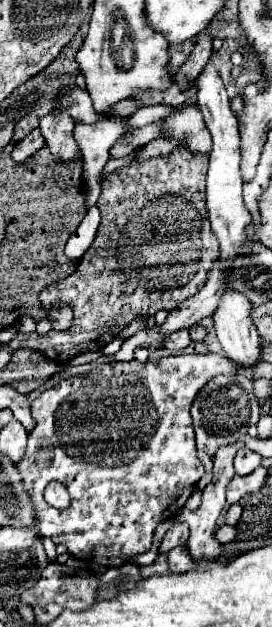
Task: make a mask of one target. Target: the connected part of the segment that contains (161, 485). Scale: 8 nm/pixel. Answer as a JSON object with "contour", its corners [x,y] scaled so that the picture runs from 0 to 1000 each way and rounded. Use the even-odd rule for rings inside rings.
{"contour":[[[750,561],[750,565],[632,565],[596,571],[581,581],[537,577],[515,581],[507,574],[485,577],[434,577],[434,581],[397,581],[397,584],[353,584],[338,593],[301,596],[301,600],[265,600],[250,606],[228,606],[221,612],[206,612],[199,619],[162,622],[110,648],[118,648],[118,667],[132,667],[132,679],[125,686],[103,689],[103,711],[96,711],[96,724],[88,730],[59,740],[59,750],[81,759],[88,769],[88,781],[103,781],[103,791],[118,794],[118,813],[125,813],[125,836],[140,839],[154,855],[191,858],[199,868],[235,868],[250,874],[250,880],[301,893],[309,900],[360,900],[382,906],[419,906],[441,903],[456,896],[478,896],[493,887],[529,884],[559,874],[559,855],[574,839],[654,820],[676,807],[676,801],[691,797],[691,791],[706,788],[713,775],[728,772],[728,766],[750,756],[750,743],[721,727],[721,708],[713,708],[713,683],[706,683],[706,667],[699,667],[699,651],[706,641],[721,635],[721,625],[743,622],[772,606],[787,606],[794,600],[875,600],[882,593],[904,593],[904,600],[926,600],[926,593],[941,590],[941,584],[882,584],[875,577],[853,577],[846,571],[816,568],[816,565],[779,565],[779,561]],[[213,766],[228,769],[250,785],[257,785],[257,807],[235,813],[191,810],[169,804],[162,797],[162,778],[176,769]]]}

